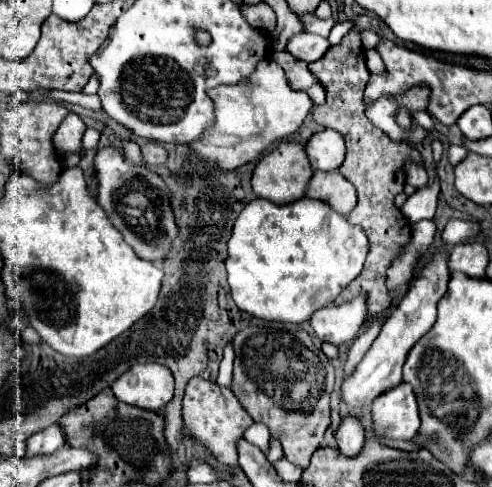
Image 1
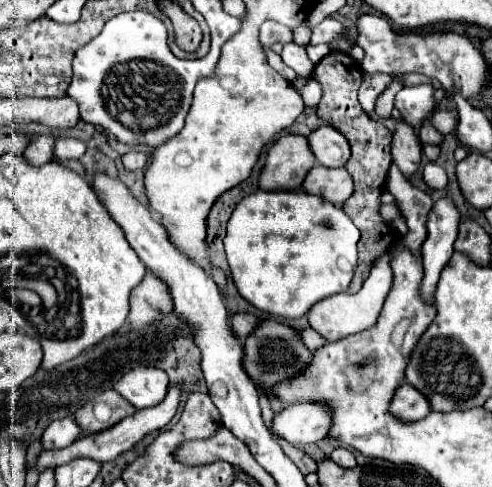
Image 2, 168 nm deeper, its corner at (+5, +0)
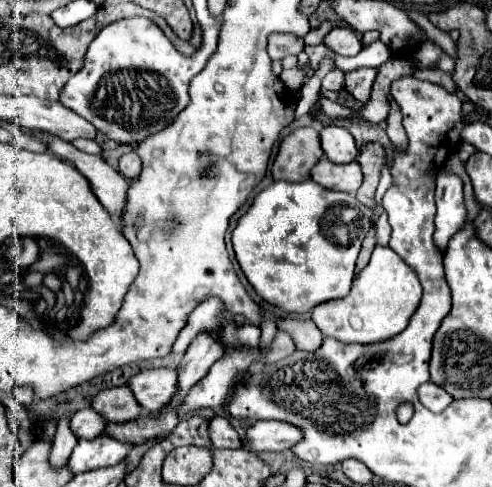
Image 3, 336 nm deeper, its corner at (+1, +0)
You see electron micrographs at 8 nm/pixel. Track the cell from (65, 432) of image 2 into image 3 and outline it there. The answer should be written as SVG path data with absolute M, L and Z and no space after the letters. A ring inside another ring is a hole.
M91 407L77 411L71 417L71 431L77 439L95 439L103 433L107 421L103 417L99 417L99 413L95 413Z

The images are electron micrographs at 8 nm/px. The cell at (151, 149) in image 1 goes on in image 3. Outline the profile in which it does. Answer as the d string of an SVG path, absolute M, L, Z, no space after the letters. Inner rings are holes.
M135 151L123 155L123 157L119 159L119 171L121 171L127 179L139 177L139 173L141 173L141 157L139 157Z

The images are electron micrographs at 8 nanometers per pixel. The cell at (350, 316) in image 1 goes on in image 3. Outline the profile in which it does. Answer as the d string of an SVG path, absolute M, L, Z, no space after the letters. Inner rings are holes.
M377 245L373 255L359 273L351 293L343 299L331 299L313 309L313 321L325 337L335 337L343 343L375 343L401 333L421 299L419 279L391 247Z

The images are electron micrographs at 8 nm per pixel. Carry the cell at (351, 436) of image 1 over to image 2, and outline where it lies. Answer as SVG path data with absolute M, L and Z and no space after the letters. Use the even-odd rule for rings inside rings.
M337 447L337 449L331 453L331 459L333 459L339 467L345 467L345 469L351 469L351 467L357 465L355 455L353 455L349 449L343 449L343 447Z

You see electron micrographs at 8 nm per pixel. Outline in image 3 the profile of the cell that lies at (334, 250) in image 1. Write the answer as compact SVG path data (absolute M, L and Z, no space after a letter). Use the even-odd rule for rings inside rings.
M311 179L303 183L275 181L263 189L253 199L247 213L239 217L231 237L235 257L247 281L265 303L279 307L285 313L307 313L319 303L339 299L349 293L361 241L371 227L371 217L379 217L381 211L381 207L377 207L377 211L367 209L353 193L329 191Z

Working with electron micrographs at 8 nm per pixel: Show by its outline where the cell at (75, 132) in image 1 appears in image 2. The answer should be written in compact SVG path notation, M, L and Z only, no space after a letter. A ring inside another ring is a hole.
M41 135L39 139L31 141L31 145L25 149L25 157L35 165L43 165L53 157L53 147L55 147L55 137Z

